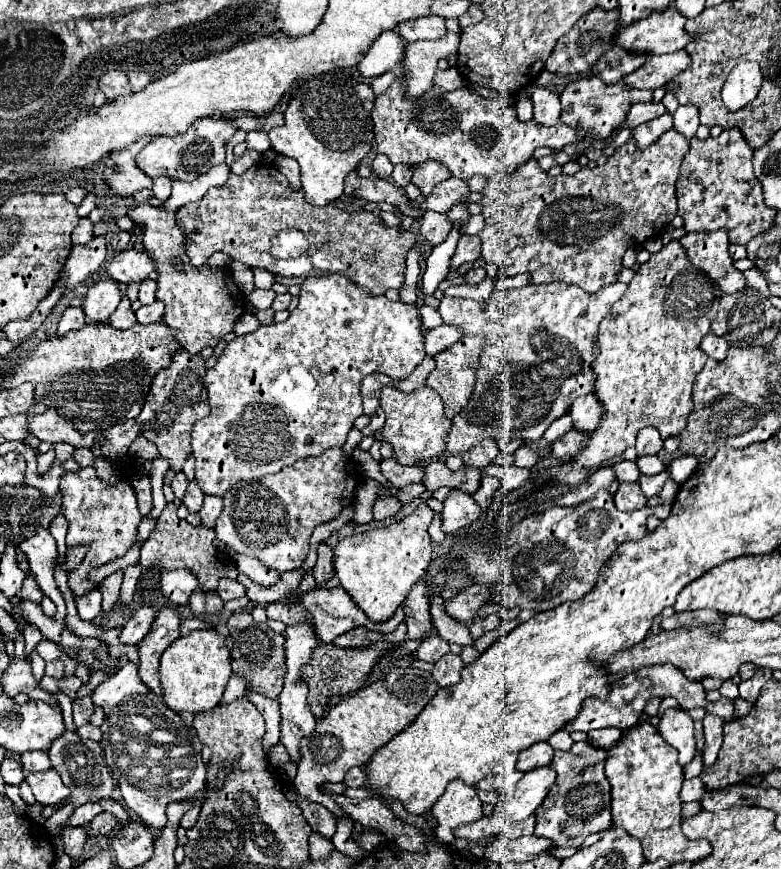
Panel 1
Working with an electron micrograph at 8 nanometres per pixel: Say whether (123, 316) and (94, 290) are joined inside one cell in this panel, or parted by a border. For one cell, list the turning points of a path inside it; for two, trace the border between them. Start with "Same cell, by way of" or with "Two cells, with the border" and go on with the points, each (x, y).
Two cells, with the border (108, 323), (111, 314), (113, 314), (113, 312), (115, 312), (115, 310), (117, 309), (117, 306), (119, 305), (122, 296), (120, 291), (120, 285)

